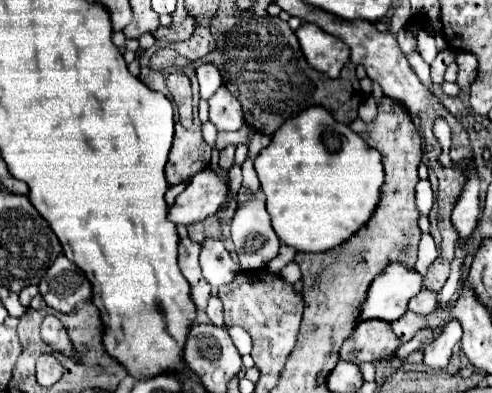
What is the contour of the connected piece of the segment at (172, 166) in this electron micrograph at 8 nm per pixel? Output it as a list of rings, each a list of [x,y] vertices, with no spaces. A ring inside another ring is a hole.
[[[199,85],[196,90],[198,90],[198,92],[194,92],[194,88],[192,88],[194,105],[192,128],[184,130],[182,124],[176,122],[174,144],[172,144],[172,150],[170,150],[170,156],[168,156],[168,164],[166,164],[166,180],[168,180],[168,184],[180,184],[180,182],[190,180],[196,172],[204,170],[204,168],[208,166],[208,162],[210,162],[210,152],[212,152],[212,148],[204,142],[202,132],[200,132],[200,128],[198,128],[198,126],[200,126],[200,120],[198,118],[198,105],[200,100]]]

